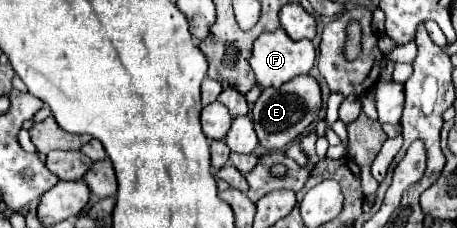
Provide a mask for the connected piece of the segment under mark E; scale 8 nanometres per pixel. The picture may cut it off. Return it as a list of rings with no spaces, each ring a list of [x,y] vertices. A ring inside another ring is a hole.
[[[308,73],[294,77],[292,81],[284,83],[278,89],[274,89],[274,87],[264,89],[252,109],[252,123],[254,123],[254,131],[258,135],[260,145],[266,147],[268,151],[286,149],[306,131],[306,127],[310,127],[314,121],[318,121],[320,103],[322,103],[320,85]]]

